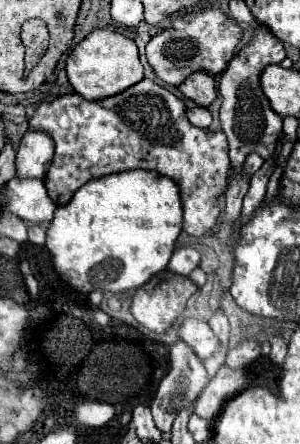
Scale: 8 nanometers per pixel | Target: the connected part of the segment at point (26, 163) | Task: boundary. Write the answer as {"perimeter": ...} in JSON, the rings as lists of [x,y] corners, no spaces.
{"perimeter":[[[26,131],[16,151],[18,177],[44,177],[54,153],[54,141],[46,131]]]}

